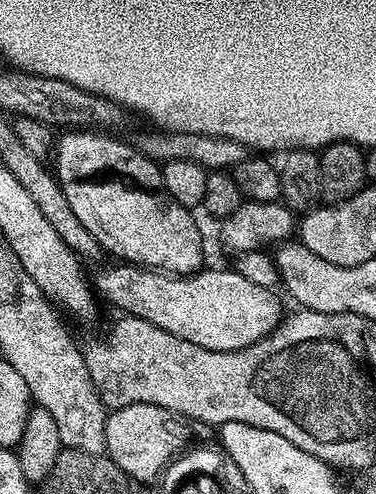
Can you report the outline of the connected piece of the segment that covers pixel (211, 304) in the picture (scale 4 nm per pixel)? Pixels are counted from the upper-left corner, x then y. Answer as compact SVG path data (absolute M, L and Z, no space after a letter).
M126 262L116 264L119 265L115 269L101 269L96 274L95 280L93 276L93 284L98 295L102 299L104 296L105 299L112 300L117 307L123 308L119 310L124 313L141 316L151 324L164 328L169 334L178 336L180 340L196 344L198 348L214 352L232 352L238 348L248 348L250 344L271 335L279 327L281 317L284 315L283 308L272 289L257 286L257 282L249 282L249 278L234 270L226 272L223 268L208 267L206 270L192 272L189 276L176 276L158 270L148 270L142 266L132 266Z

